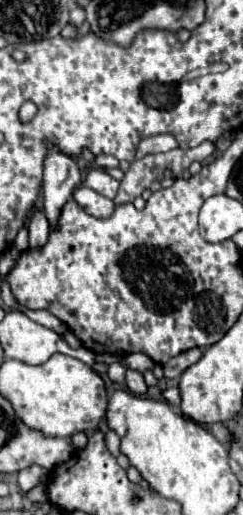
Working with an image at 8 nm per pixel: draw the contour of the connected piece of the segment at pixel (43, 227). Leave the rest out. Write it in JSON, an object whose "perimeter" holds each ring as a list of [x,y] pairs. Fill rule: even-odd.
{"perimeter":[[[35,211],[29,219],[29,249],[39,249],[43,247],[43,243],[47,243],[49,237],[49,223],[43,215],[43,211]]]}

